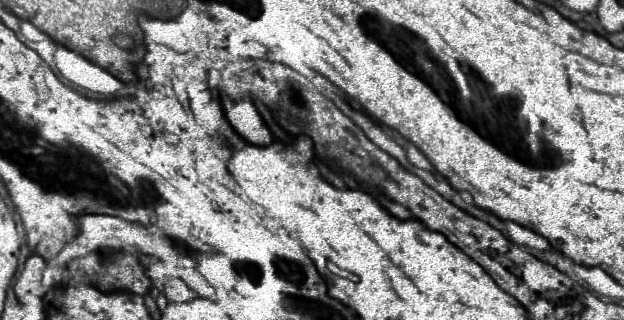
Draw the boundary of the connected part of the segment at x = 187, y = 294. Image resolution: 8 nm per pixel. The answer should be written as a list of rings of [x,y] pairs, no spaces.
[[[169,279],[163,287],[163,295],[167,297],[169,303],[183,303],[195,297],[195,293],[181,279]]]

